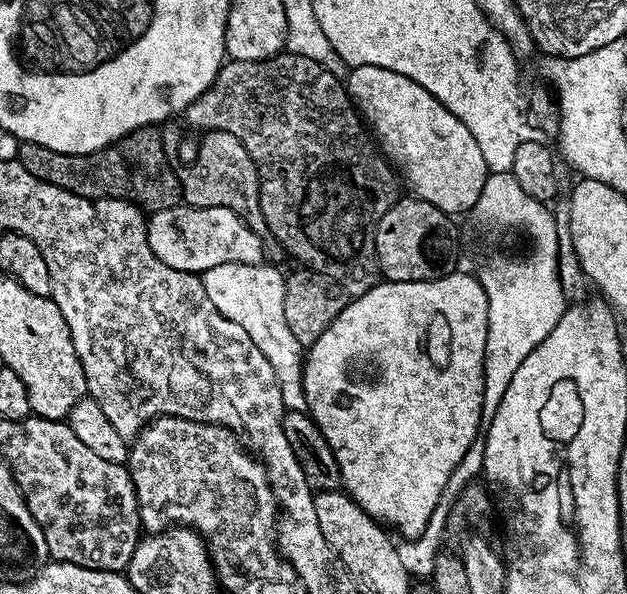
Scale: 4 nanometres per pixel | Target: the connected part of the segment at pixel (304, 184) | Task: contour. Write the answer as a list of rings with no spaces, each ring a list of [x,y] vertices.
[[[287,51],[279,56],[272,57],[271,60],[246,62],[245,60],[229,59],[221,66],[220,72],[214,78],[212,85],[200,95],[200,99],[193,102],[190,109],[191,116],[193,126],[200,128],[199,130],[204,132],[229,132],[250,149],[252,157],[256,160],[258,174],[263,180],[263,199],[265,201],[276,200],[276,240],[294,259],[301,260],[304,263],[301,265],[305,269],[317,272],[332,280],[352,298],[366,294],[376,285],[381,279],[380,263],[376,261],[376,227],[382,218],[382,214],[386,214],[386,210],[390,210],[390,206],[394,206],[397,202],[396,180],[398,184],[398,176],[393,165],[385,159],[379,147],[374,143],[361,113],[356,111],[356,106],[352,103],[347,87],[340,78],[334,77],[329,70],[324,69],[318,62],[311,61],[310,58],[299,57],[298,54]]]

